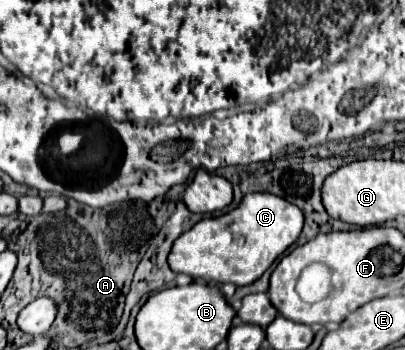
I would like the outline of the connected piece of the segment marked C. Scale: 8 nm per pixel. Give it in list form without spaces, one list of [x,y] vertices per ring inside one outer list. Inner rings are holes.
[[[258,192],[246,194],[238,208],[218,218],[204,218],[194,228],[184,232],[172,246],[168,264],[176,274],[190,276],[192,282],[204,282],[220,286],[232,282],[246,286],[256,282],[274,260],[290,248],[304,228],[304,214],[296,204],[282,200],[280,196]],[[234,230],[240,232],[234,236]]]

